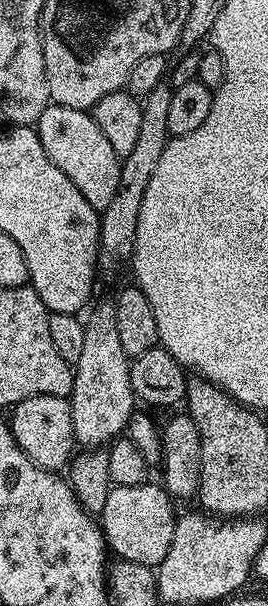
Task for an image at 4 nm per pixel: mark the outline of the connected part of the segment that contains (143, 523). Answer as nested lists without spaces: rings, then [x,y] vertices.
[[[150,481],[132,486],[112,485],[109,496],[105,500],[105,508],[101,515],[103,534],[107,537],[107,547],[116,559],[132,562],[133,564],[145,564],[155,568],[161,560],[165,560],[165,552],[169,552],[169,544],[173,544],[173,532],[177,510],[174,510],[173,499],[162,485],[151,486]]]

